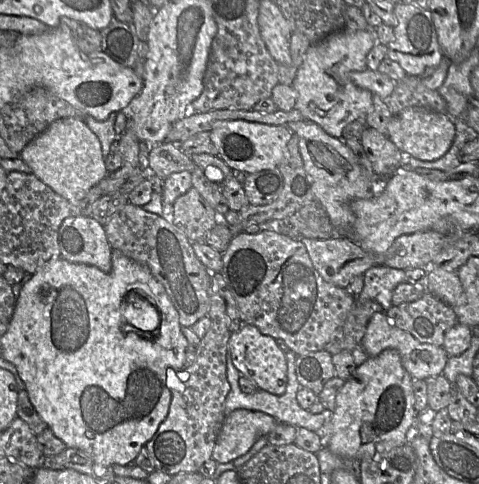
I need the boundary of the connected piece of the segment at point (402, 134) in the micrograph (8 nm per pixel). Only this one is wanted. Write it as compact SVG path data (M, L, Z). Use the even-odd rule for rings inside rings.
M409 107L393 115L386 136L404 154L422 161L441 158L451 147L455 126L446 113L438 113L425 107Z

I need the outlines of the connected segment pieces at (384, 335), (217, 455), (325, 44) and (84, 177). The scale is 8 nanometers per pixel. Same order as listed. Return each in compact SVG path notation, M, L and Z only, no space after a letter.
M385 311L375 312L369 319L361 345L369 357L379 355L385 349L395 349L399 352L402 364L414 380L427 380L443 375L449 355L443 346L421 343L410 333L396 327L386 316Z
M234 410L223 422L212 459L218 463L232 462L248 452L259 438L267 436L278 423L278 420L264 412Z
M344 28L319 42L312 43L298 68L292 87L297 92L295 108L304 120L316 123L325 133L341 139L343 129L363 118L372 109L372 92L354 85L350 80L353 71L367 68L367 55L377 43L375 29L349 30Z
M79 118L54 121L19 156L37 178L71 203L79 203L108 174L99 138Z

